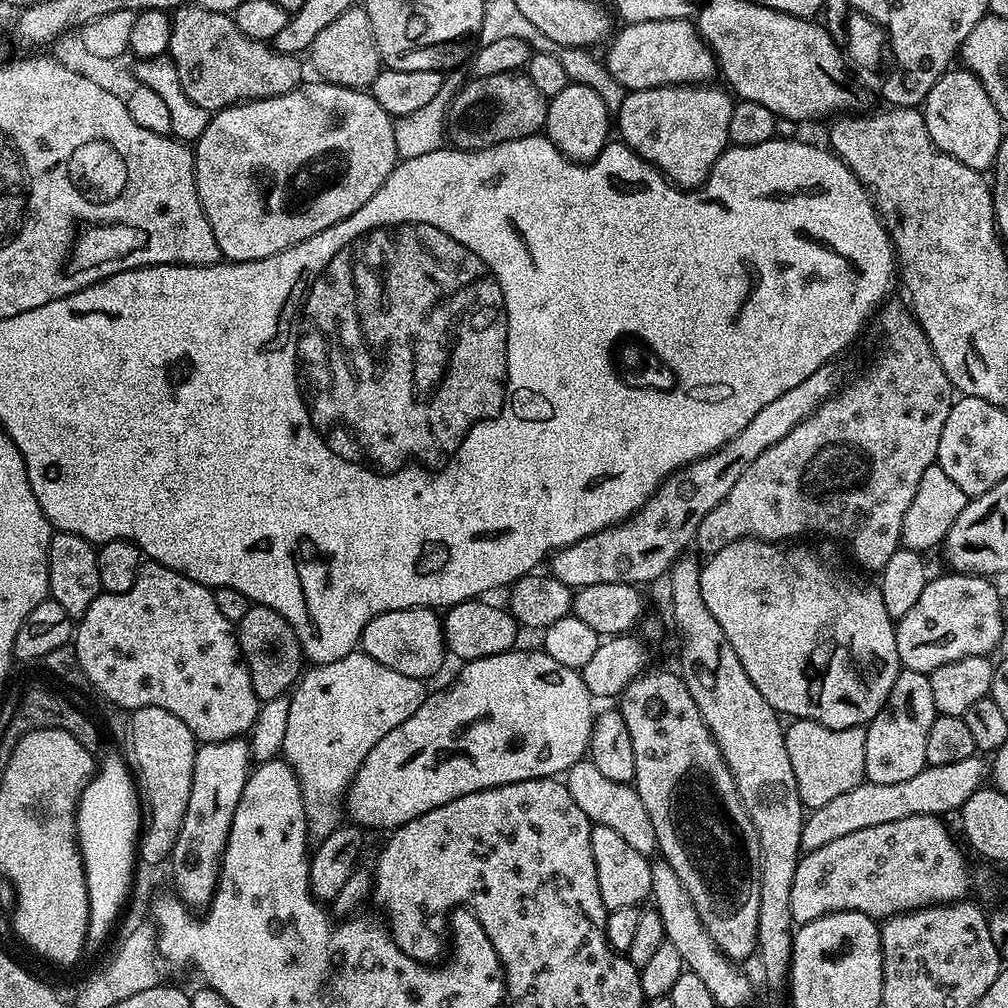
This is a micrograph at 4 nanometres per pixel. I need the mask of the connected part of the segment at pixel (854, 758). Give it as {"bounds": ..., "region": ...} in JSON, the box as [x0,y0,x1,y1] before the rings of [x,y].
{"bounds":[784,719,866,809],"region":[[[793,719],[784,729],[784,741],[805,809],[826,806],[826,802],[838,798],[838,794],[846,794],[846,790],[865,783],[866,727],[834,730],[813,720]]]}

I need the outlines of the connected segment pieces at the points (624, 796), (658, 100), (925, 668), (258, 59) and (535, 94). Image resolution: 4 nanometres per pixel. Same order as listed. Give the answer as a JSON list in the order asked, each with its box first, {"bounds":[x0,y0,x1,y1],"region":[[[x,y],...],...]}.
[{"bounds":[566,758,657,858],"region":[[[591,758],[579,760],[577,764],[570,766],[566,773],[566,783],[570,798],[578,802],[582,814],[586,814],[593,825],[610,826],[610,830],[615,830],[633,850],[638,850],[638,854],[649,858],[657,855],[654,822],[650,822],[650,814],[646,814],[646,806],[642,806],[642,798],[638,798],[632,784],[622,784],[605,778]]]},{"bounds":[614,82,734,190],"region":[[[708,82],[667,84],[661,88],[629,91],[624,97],[622,106],[614,114],[615,127],[616,124],[620,127],[619,139],[636,151],[646,162],[654,165],[663,176],[667,176],[673,185],[681,190],[699,188],[707,180],[714,162],[718,162],[718,158],[730,144],[728,135],[734,100],[723,87],[720,89],[711,88],[712,86]]]},{"bounds":[895,570,1006,673],"region":[[[955,570],[947,574],[933,575],[914,607],[895,621],[898,658],[905,668],[930,673],[946,662],[958,662],[958,658],[988,656],[1004,636],[1006,615],[997,585],[987,576]]]},{"bounds":[166,3,305,114],"region":[[[189,3],[183,8],[175,9],[171,17],[170,46],[166,55],[172,60],[178,72],[178,79],[186,98],[202,106],[209,114],[221,112],[231,104],[242,104],[245,100],[278,98],[278,94],[290,94],[290,90],[299,88],[305,79],[304,68],[299,64],[300,60],[295,55],[278,52],[274,47],[259,40],[244,38],[239,41],[241,44],[232,44],[236,22],[229,13],[206,10]]]},{"bounds":[446,71,549,152],"region":[[[523,71],[478,76],[469,81],[469,84],[467,81],[461,87],[448,107],[446,140],[451,147],[471,152],[474,148],[489,148],[498,146],[502,142],[514,142],[514,138],[534,136],[543,129],[548,113],[549,97],[541,94],[535,88],[534,82],[530,82],[530,78]]]}]

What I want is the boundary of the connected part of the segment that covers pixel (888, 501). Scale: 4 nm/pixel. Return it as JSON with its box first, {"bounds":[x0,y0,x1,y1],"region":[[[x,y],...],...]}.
{"bounds":[695,303,954,574],"region":[[[885,303],[874,317],[874,328],[876,324],[877,330],[880,331],[880,349],[876,352],[876,361],[857,380],[849,379],[836,395],[831,396],[826,402],[822,402],[822,406],[818,406],[818,410],[814,410],[814,414],[810,414],[808,418],[798,422],[798,426],[794,426],[794,430],[790,430],[790,434],[786,434],[786,438],[782,438],[782,442],[774,442],[774,446],[770,446],[770,450],[762,450],[762,454],[758,454],[758,458],[754,458],[754,462],[750,462],[750,466],[744,471],[742,478],[738,478],[738,482],[734,482],[730,494],[726,494],[726,498],[722,498],[722,502],[718,502],[718,506],[714,506],[714,510],[710,510],[710,514],[706,514],[706,518],[702,518],[702,523],[698,525],[696,531],[695,547],[700,547],[704,554],[711,554],[722,550],[722,546],[730,546],[730,542],[749,538],[792,542],[797,538],[808,538],[804,536],[833,536],[834,539],[841,540],[852,551],[853,558],[866,571],[873,572],[873,574],[882,572],[886,562],[890,561],[890,556],[901,547],[902,518],[906,518],[906,509],[910,507],[910,502],[914,499],[914,493],[918,490],[918,481],[922,478],[922,474],[926,474],[929,466],[936,463],[938,441],[942,438],[942,426],[946,426],[946,418],[950,418],[950,410],[954,403],[952,383],[946,378],[926,334],[920,328],[920,323],[916,321],[915,315],[905,305],[904,309],[902,305],[892,303]]]}

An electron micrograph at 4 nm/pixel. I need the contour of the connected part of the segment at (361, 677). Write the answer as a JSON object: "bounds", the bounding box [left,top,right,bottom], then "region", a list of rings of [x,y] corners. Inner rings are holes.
{"bounds":[282,652,425,841],"region":[[[351,652],[338,662],[309,667],[290,693],[286,742],[282,753],[296,769],[304,796],[304,819],[313,841],[326,839],[345,819],[348,788],[366,754],[422,706],[425,681],[398,674],[363,652]]]}

